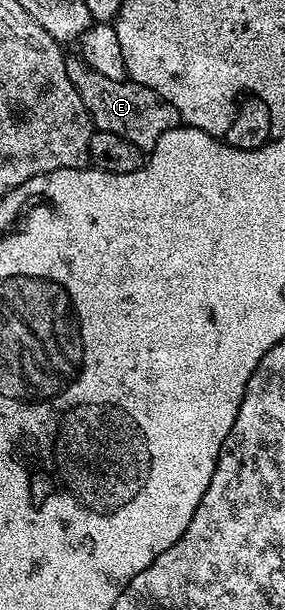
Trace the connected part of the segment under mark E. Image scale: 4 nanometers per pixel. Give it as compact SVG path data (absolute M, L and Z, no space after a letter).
M72 53L66 55L66 72L68 81L76 85L76 93L80 93L80 101L84 101L90 122L97 130L120 133L120 137L132 141L132 145L153 149L164 133L179 126L177 109L165 97L151 95L147 87L133 81L117 83L108 77L100 77L100 73L96 73L81 57Z

